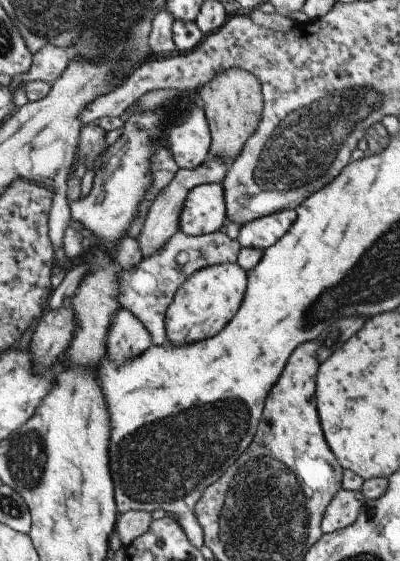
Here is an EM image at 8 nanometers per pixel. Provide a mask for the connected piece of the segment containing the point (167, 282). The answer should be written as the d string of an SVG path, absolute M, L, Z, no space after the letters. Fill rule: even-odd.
M223 229L199 236L187 236L178 230L158 251L154 251L148 257L141 257L130 271L120 270L118 303L133 313L142 325L145 325L154 345L164 345L166 343L166 331L164 331L166 308L172 303L178 287L188 279L189 275L199 269L211 265L234 263L239 248L237 240L229 239Z

